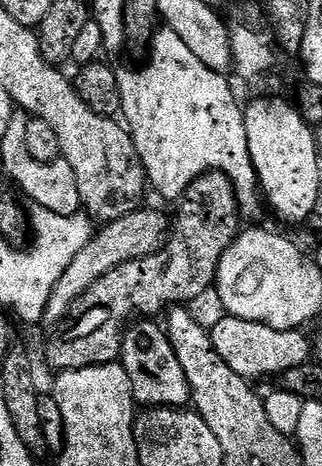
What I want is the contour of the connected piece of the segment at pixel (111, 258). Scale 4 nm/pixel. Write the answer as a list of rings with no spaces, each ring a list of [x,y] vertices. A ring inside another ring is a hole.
[[[147,205],[126,213],[126,217],[118,217],[112,223],[103,224],[93,234],[86,249],[76,251],[74,261],[70,261],[66,273],[62,273],[62,277],[58,277],[58,285],[54,285],[54,291],[50,293],[50,299],[46,305],[43,322],[52,323],[51,325],[63,323],[64,318],[68,315],[68,310],[74,305],[74,301],[82,293],[86,293],[86,289],[90,289],[90,285],[94,285],[94,281],[98,281],[98,277],[102,277],[108,271],[118,269],[118,265],[131,259],[145,259],[147,255],[156,254],[165,242],[169,227],[170,219],[167,219],[162,212],[155,211],[154,208],[147,207]]]

